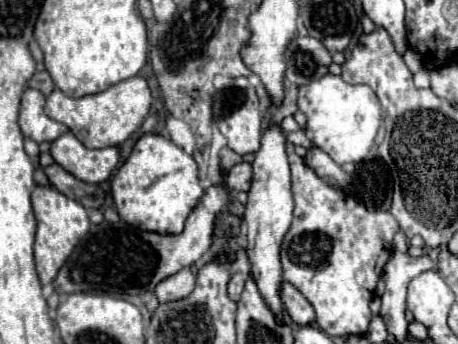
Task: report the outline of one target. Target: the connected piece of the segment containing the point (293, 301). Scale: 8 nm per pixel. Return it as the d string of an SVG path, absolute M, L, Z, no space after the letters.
M290 282L282 284L282 300L284 300L286 312L288 312L292 322L296 322L300 326L306 326L306 324L314 322L314 308L312 308L312 304Z

